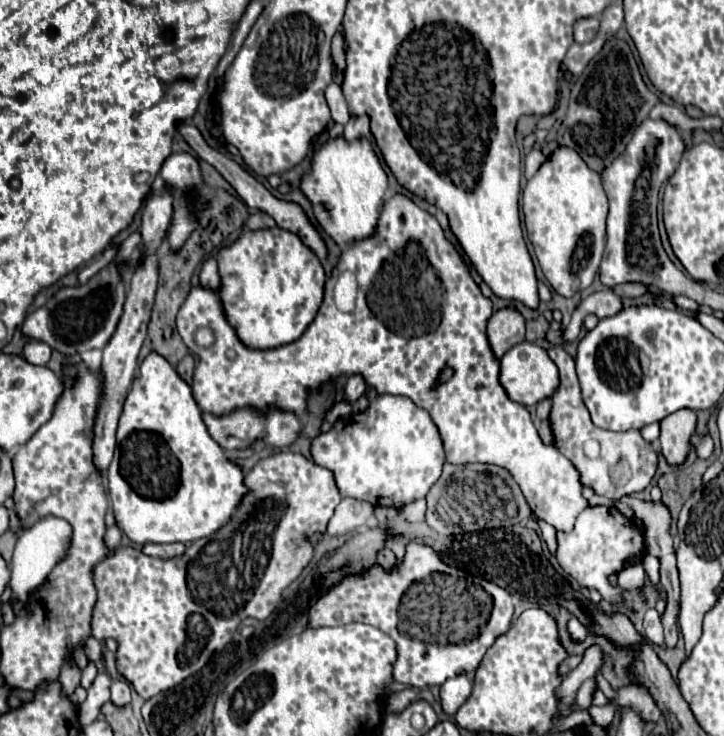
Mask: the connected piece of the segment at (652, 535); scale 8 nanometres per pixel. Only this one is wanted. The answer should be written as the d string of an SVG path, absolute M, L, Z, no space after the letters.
M624 496L621 502L630 505L636 513L638 519L642 519L646 531L644 531L644 541L646 541L646 549L648 554L655 555L660 559L660 583L668 593L668 605L666 605L666 613L662 615L662 625L664 625L664 637L666 637L666 647L674 647L678 641L678 629L676 629L676 619L678 619L678 611L680 611L680 583L678 583L678 569L676 569L676 555L672 549L672 535L670 535L670 511L662 501L638 501L631 496Z

